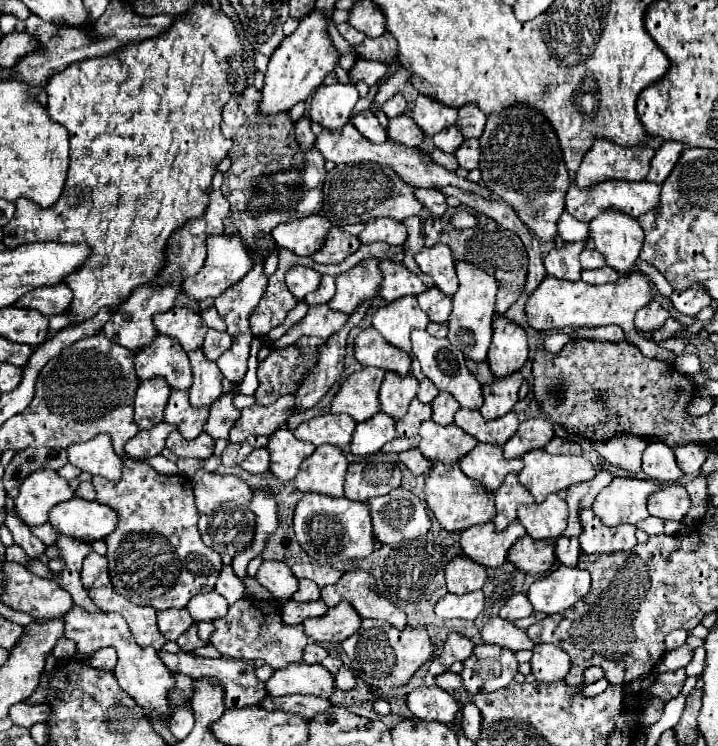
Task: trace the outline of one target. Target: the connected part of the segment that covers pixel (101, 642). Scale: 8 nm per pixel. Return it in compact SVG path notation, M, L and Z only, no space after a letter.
M73 606L65 618L65 636L75 642L79 658L89 658L93 652L97 652L99 648L105 648L105 646L115 648L117 658L119 658L119 662L115 666L115 678L117 678L119 686L129 696L133 696L143 710L157 710L163 714L171 714L169 702L167 702L167 692L175 686L175 678L167 670L163 660L159 658L159 652L155 648L141 648L133 640L123 616L119 616L115 612L95 612L93 614L79 606Z

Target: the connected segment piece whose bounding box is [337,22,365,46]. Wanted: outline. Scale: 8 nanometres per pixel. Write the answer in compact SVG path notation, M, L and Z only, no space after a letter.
M339 24L337 26L337 30L341 32L341 36L351 44L351 46L357 46L357 44L361 44L363 40L365 40L365 36L363 36L363 32L359 32L359 30L355 30L355 28L351 28L351 24Z

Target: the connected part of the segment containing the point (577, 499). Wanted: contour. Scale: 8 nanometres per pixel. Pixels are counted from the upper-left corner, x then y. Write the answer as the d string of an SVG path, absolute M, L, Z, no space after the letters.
M599 472L593 480L589 482L579 482L571 488L567 488L567 496L565 502L569 506L569 524L563 532L563 536L573 538L581 534L581 524L579 524L579 510L583 508L591 508L595 496L599 490L603 490L609 482L613 480L613 476L609 472Z

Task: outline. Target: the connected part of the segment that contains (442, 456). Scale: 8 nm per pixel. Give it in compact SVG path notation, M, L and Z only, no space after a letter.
M433 420L421 424L419 436L421 436L419 452L427 456L427 460L431 462L447 464L447 468L459 464L459 460L479 444L473 436L465 434L455 424L439 426Z

